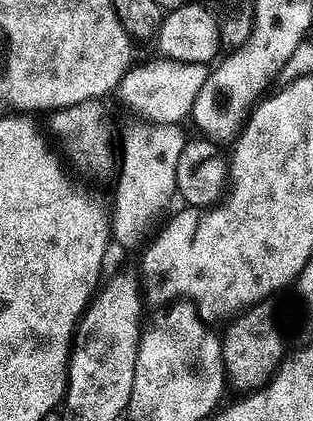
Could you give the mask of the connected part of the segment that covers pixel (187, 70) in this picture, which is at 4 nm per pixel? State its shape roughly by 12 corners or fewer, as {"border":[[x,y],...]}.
{"border":[[156,58],[121,79],[146,117],[180,125],[209,64]]}

